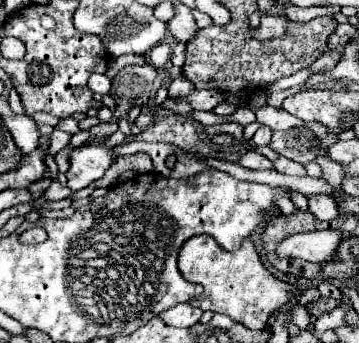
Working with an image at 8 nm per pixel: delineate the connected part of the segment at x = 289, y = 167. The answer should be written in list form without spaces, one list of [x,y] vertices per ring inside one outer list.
[[[257,147],[257,151],[261,151],[261,153],[273,163],[275,171],[279,171],[279,173],[283,173],[283,175],[299,175],[299,177],[307,175],[307,173],[305,173],[305,167],[303,167],[301,163],[291,161],[291,159],[283,157],[283,155],[275,153],[275,151],[271,151],[269,147]]]

